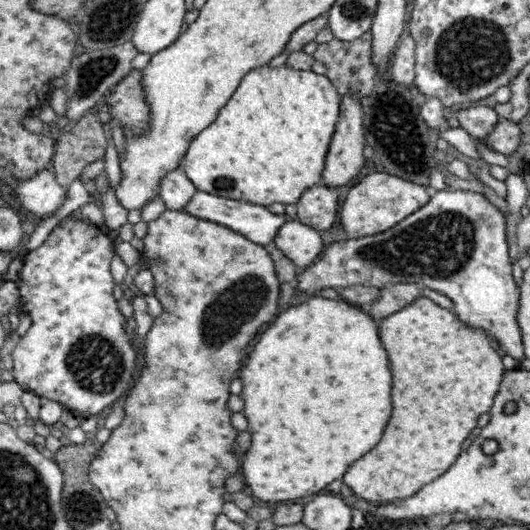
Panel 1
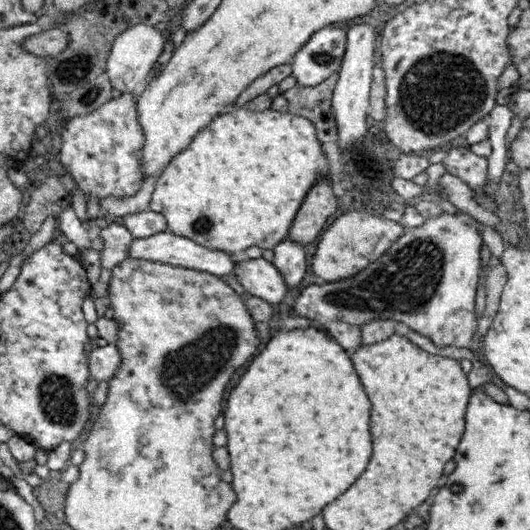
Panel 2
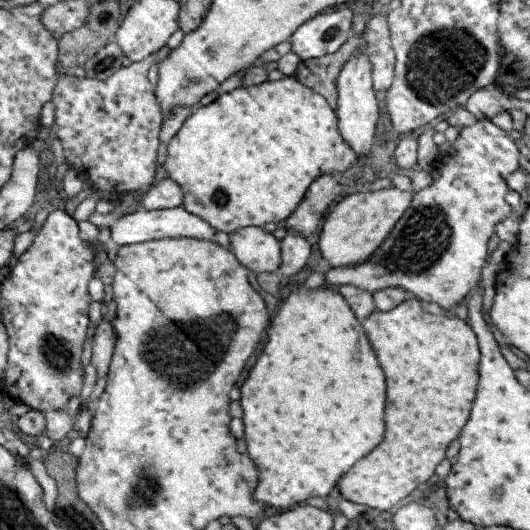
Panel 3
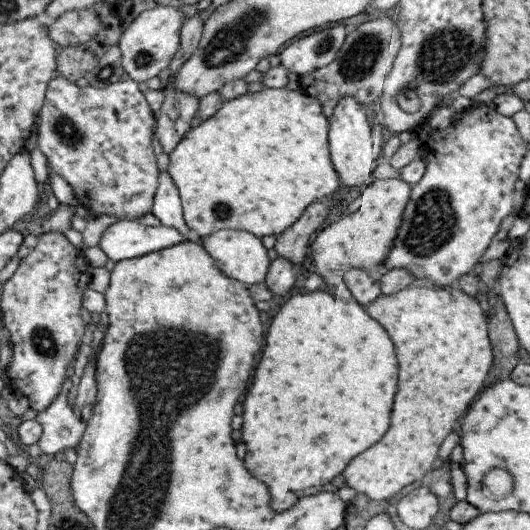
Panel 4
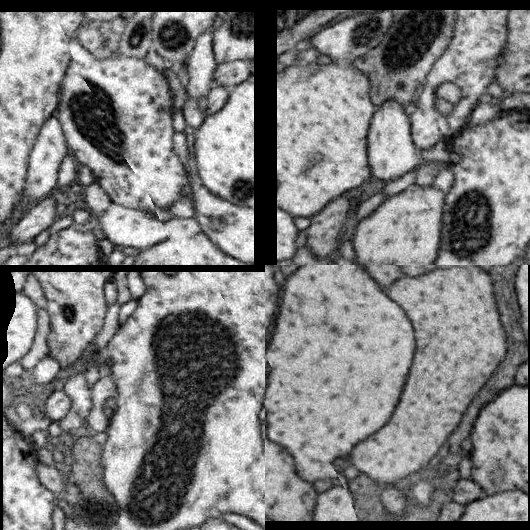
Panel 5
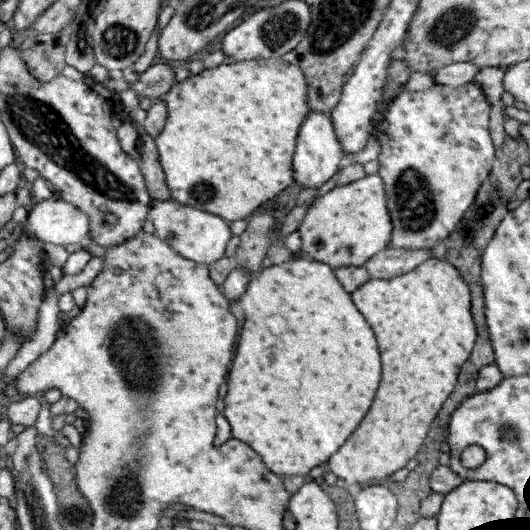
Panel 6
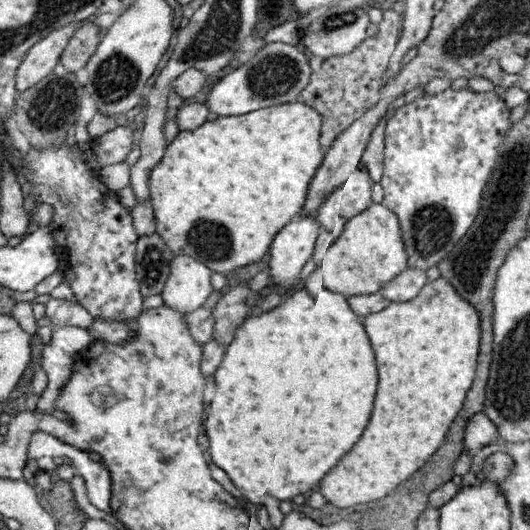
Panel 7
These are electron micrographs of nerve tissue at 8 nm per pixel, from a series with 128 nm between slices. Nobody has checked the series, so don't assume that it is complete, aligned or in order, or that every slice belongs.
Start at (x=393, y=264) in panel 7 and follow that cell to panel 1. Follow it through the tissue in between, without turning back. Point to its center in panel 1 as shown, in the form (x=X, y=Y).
(x=382, y=201)

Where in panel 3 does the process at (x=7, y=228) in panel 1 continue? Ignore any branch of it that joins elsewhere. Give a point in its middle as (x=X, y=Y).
(x=14, y=200)

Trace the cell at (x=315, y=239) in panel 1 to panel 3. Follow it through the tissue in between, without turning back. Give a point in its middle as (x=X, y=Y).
(x=255, y=247)

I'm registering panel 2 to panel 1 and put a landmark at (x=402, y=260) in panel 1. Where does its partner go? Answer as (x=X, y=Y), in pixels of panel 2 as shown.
(x=375, y=299)

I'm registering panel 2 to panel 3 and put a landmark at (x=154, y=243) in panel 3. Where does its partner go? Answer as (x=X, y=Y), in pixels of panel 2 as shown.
(x=145, y=269)

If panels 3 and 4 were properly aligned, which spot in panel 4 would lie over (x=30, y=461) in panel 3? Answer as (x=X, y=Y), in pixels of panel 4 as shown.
(x=27, y=472)

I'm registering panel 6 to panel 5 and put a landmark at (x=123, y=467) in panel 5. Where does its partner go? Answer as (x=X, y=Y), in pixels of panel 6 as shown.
(x=87, y=471)

